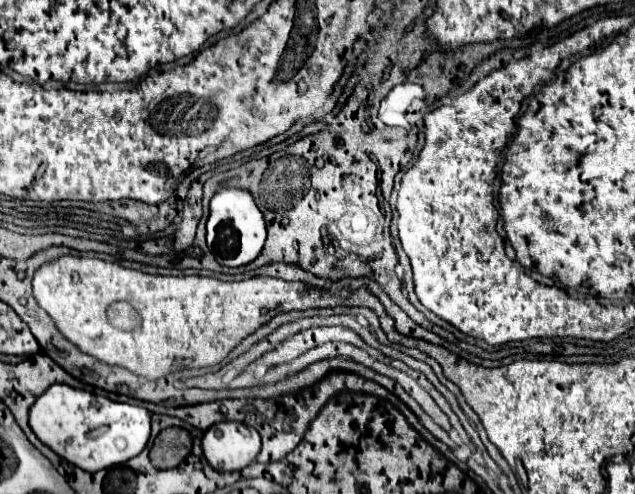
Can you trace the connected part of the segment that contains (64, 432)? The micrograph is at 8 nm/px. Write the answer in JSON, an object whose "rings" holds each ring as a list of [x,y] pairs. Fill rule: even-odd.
{"rings":[[[70,385],[48,387],[30,407],[28,423],[56,455],[90,473],[126,463],[146,447],[150,437],[150,415],[144,407],[116,403]]]}

